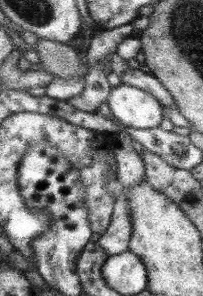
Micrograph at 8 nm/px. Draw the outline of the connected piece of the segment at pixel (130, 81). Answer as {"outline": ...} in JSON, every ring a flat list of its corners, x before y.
{"outline":[[126,66,120,74,120,82,128,86,139,88,152,96,160,107,164,109,176,109,175,103,169,96,168,91,156,80,156,77,140,71,135,67]]}

